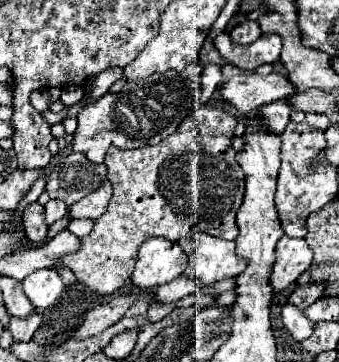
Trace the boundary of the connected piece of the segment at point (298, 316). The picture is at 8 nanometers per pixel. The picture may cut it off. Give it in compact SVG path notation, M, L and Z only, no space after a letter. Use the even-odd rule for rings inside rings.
M283 305L283 313L281 313L283 325L287 327L287 331L297 339L303 341L313 333L313 323L307 319L307 315L295 307L295 305Z

